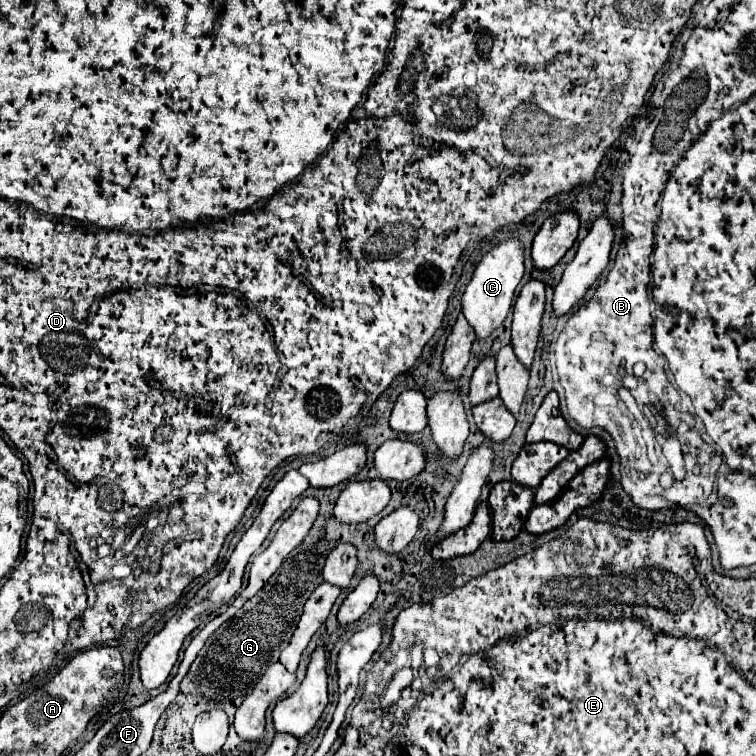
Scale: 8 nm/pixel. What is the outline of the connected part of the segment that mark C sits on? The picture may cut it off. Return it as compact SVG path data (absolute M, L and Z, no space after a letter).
M508 239L508 241L498 243L478 263L462 295L462 313L480 339L488 337L506 319L522 275L524 275L524 245L520 239Z

